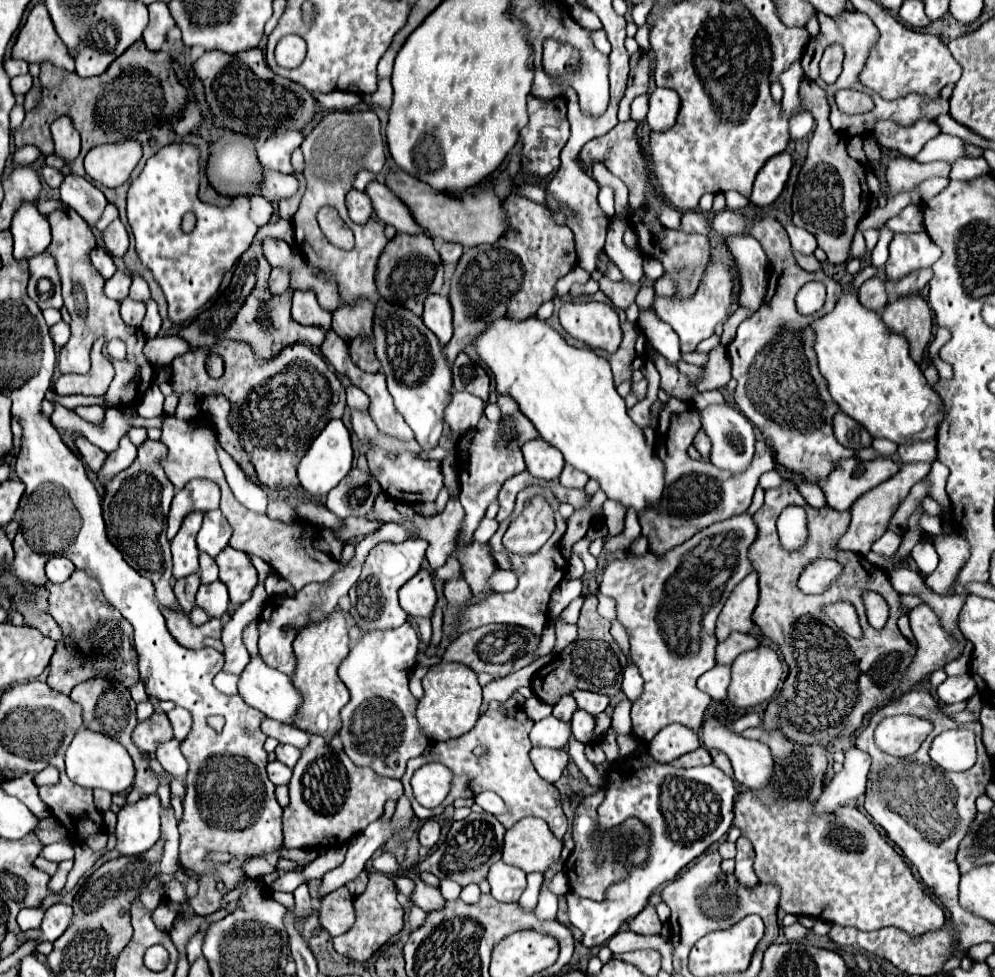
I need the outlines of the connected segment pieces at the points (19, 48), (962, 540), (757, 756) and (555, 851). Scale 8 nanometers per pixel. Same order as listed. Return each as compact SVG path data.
M43 2L33 6L27 22L19 30L13 46L13 58L39 64L49 60L51 64L57 64L59 68L65 68L69 72L75 70L75 62L71 60L69 50L57 36Z
M963 530L947 534L947 536L937 536L933 540L933 546L939 554L939 566L931 576L925 578L925 584L937 594L947 594L959 570L963 568L965 560L969 558L971 546Z
M709 718L703 722L701 726L701 740L705 742L705 746L711 750L711 748L717 748L717 750L723 750L731 764L733 764L733 772L735 772L735 780L743 786L747 786L749 790L761 790L769 784L769 780L773 778L773 768L775 768L775 760L773 760L773 754L769 752L769 746L759 742L759 740L747 740L735 732L731 732L729 728L725 728L723 724L719 724L717 720Z
M519 820L505 834L503 862L517 866L523 872L545 872L553 860L559 858L563 842L553 836L545 820Z

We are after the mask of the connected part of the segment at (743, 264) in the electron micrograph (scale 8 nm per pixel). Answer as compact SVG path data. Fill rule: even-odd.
M729 236L727 246L739 266L739 280L741 280L741 294L739 304L751 310L761 306L761 300L767 292L767 266L769 260L761 248L761 244L749 236Z

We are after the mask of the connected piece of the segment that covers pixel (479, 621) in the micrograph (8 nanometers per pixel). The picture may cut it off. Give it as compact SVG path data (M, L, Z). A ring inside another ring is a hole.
M555 498L555 532L549 538L549 542L535 554L527 554L525 556L510 555L510 560L513 560L513 572L519 576L519 584L513 592L507 594L499 594L493 592L491 596L487 596L485 600L471 604L463 610L461 618L459 618L459 628L457 632L467 632L473 630L477 626L489 624L489 622L503 622L503 624L519 624L523 628L529 628L537 634L541 634L545 622L547 622L547 604L549 604L549 594L551 594L551 576L559 570L559 560L561 560L561 572L565 572L565 560L559 554L559 540L565 534L565 520L559 514L559 500Z

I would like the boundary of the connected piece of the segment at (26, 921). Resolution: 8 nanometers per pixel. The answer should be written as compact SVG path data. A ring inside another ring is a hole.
M23 908L17 916L17 924L21 930L31 930L31 928L37 928L43 920L43 910L39 908Z

